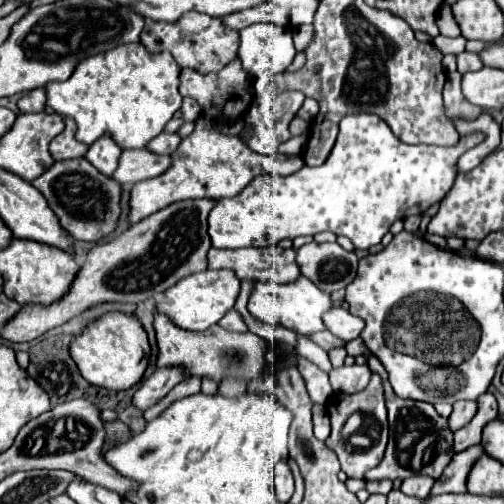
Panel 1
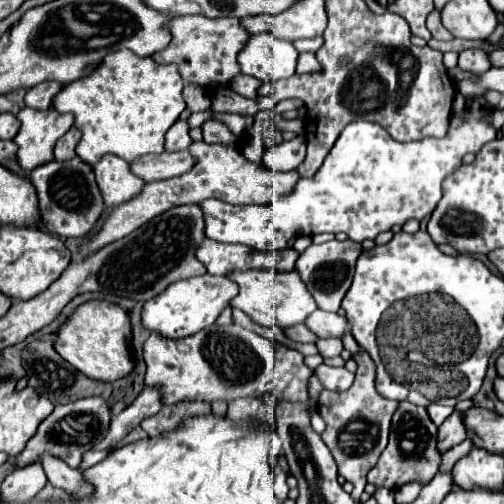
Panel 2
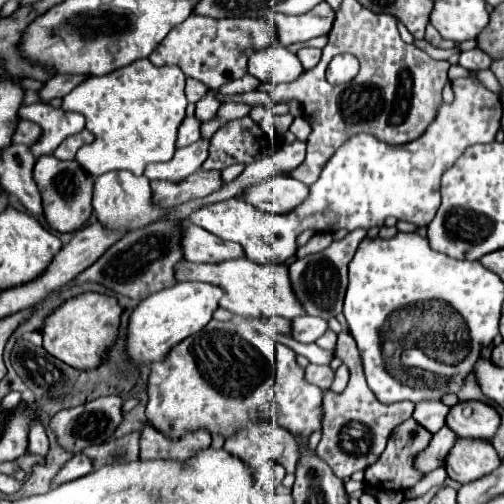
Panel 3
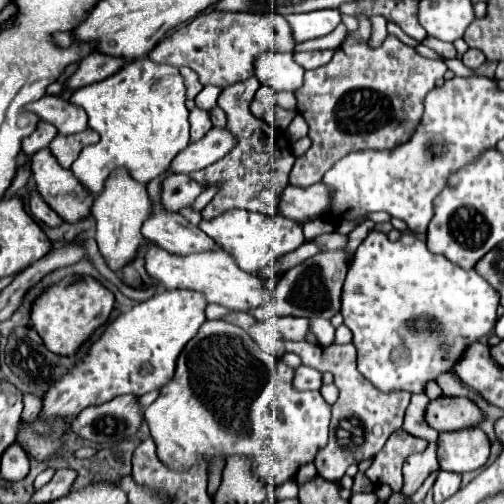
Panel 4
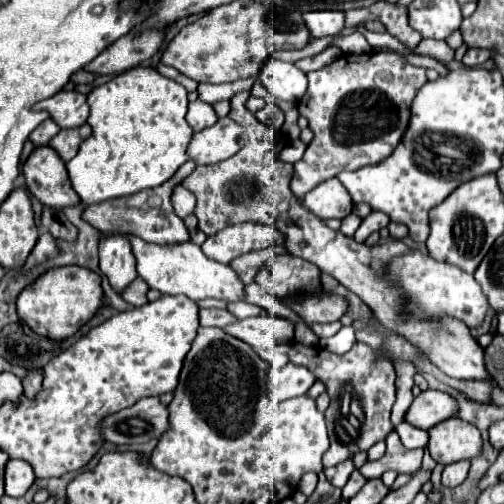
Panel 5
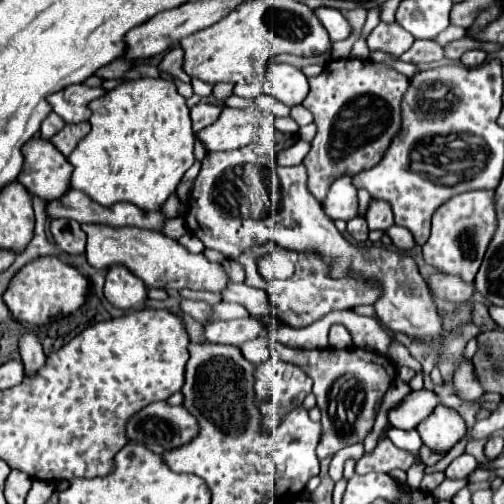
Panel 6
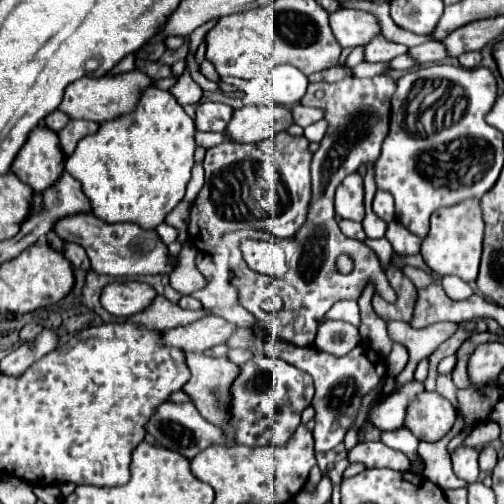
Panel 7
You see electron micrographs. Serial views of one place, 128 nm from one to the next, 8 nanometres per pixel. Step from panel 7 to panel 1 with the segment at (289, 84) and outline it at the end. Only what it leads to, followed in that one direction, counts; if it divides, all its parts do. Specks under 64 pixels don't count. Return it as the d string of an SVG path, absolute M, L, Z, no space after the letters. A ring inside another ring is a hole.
M250 24L240 32L238 58L242 68L252 76L278 74L288 68L296 48L292 44L292 30L276 24Z

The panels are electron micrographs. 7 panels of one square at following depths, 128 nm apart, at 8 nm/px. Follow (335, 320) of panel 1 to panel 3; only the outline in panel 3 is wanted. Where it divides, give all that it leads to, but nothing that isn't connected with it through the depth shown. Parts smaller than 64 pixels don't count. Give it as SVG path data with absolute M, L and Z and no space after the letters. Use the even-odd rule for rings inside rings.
M300 316L292 320L292 338L298 342L316 342L328 330L328 320L320 316Z

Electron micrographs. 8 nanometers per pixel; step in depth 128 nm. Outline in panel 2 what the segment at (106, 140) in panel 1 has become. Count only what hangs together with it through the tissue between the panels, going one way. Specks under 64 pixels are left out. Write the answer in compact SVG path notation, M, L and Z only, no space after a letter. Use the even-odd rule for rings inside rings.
M102 156L102 160L94 164L94 174L108 208L116 208L118 204L130 200L144 186L144 180L134 176L128 162L118 156Z

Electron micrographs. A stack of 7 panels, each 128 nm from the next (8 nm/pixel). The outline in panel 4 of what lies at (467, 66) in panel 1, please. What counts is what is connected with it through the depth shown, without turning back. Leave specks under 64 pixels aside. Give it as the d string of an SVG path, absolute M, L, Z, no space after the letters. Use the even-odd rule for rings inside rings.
M468 50L464 56L462 56L462 62L468 66L468 68L480 68L484 62L486 62L486 56L482 50Z

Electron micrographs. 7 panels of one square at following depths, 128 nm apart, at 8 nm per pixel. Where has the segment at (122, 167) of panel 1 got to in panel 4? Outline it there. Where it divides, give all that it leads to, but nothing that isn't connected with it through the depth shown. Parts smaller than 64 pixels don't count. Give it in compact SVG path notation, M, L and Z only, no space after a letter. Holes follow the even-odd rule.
M212 128L204 138L188 144L178 156L172 160L168 172L172 174L190 174L210 166L212 162L220 160L224 152L236 144L234 136L226 128Z

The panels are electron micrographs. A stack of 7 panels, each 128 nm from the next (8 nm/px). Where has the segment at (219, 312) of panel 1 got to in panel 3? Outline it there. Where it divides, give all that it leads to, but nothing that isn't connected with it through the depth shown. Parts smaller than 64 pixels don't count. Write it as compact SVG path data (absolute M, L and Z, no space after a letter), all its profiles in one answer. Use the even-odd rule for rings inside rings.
M188 280L142 300L132 312L128 326L128 356L132 358L132 362L150 364L154 360L162 360L170 348L202 330L212 320L220 296L224 296L224 292L220 292L220 288L216 288L214 284L196 284Z

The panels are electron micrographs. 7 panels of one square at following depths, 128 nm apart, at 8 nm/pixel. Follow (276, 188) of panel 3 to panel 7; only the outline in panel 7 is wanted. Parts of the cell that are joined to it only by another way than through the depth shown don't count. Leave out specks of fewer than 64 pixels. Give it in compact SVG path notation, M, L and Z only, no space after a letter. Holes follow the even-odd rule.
M350 174L336 188L336 214L340 218L362 222L364 218L364 184L360 174Z

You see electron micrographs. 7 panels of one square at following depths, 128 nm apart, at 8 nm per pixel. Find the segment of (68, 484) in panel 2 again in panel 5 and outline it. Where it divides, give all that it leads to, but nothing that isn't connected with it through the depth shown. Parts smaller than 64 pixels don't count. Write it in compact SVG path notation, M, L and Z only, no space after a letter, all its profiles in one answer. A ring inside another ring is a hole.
M30 370L28 376L22 380L24 384L24 396L26 398L36 398L36 394L40 392L40 386L42 386L42 374L38 370Z

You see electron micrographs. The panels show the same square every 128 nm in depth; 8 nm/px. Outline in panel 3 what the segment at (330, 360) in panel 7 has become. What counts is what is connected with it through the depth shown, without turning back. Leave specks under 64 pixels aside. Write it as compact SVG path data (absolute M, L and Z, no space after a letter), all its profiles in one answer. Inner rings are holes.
M348 331L338 334L333 357L338 357L347 365L350 371L348 384L343 392L336 394L332 391L323 392L322 400L322 440L316 448L318 456L330 464L338 478L352 476L358 470L374 464L386 448L386 440L390 432L412 416L412 402L394 402L382 404L374 392L368 388L364 378L364 368L360 364L360 352L356 342ZM288 338L288 346L290 346L296 354L306 356L312 364L327 365L330 360L332 360L332 358L328 356L328 352L322 350L322 348L316 346L316 344L302 344L302 342L294 340L294 338ZM354 422L364 424L368 430L354 430Z

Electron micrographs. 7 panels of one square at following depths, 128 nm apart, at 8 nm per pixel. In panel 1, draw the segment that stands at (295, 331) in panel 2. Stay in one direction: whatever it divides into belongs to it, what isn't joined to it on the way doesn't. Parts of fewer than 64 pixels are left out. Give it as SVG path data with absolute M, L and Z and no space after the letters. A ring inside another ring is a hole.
M318 332L316 336L310 336L310 340L314 340L318 346L322 346L326 352L334 350L334 348L346 348L346 342L340 340L338 336L332 336L332 332Z

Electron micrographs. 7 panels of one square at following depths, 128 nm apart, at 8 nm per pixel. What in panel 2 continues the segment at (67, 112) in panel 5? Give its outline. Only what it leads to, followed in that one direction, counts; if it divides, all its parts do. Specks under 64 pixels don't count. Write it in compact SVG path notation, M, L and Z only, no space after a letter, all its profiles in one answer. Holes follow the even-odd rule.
M22 108L18 112L20 132L14 136L18 144L16 162L22 172L30 174L40 164L54 160L54 144L74 124L72 114L60 114L54 108L32 110Z

